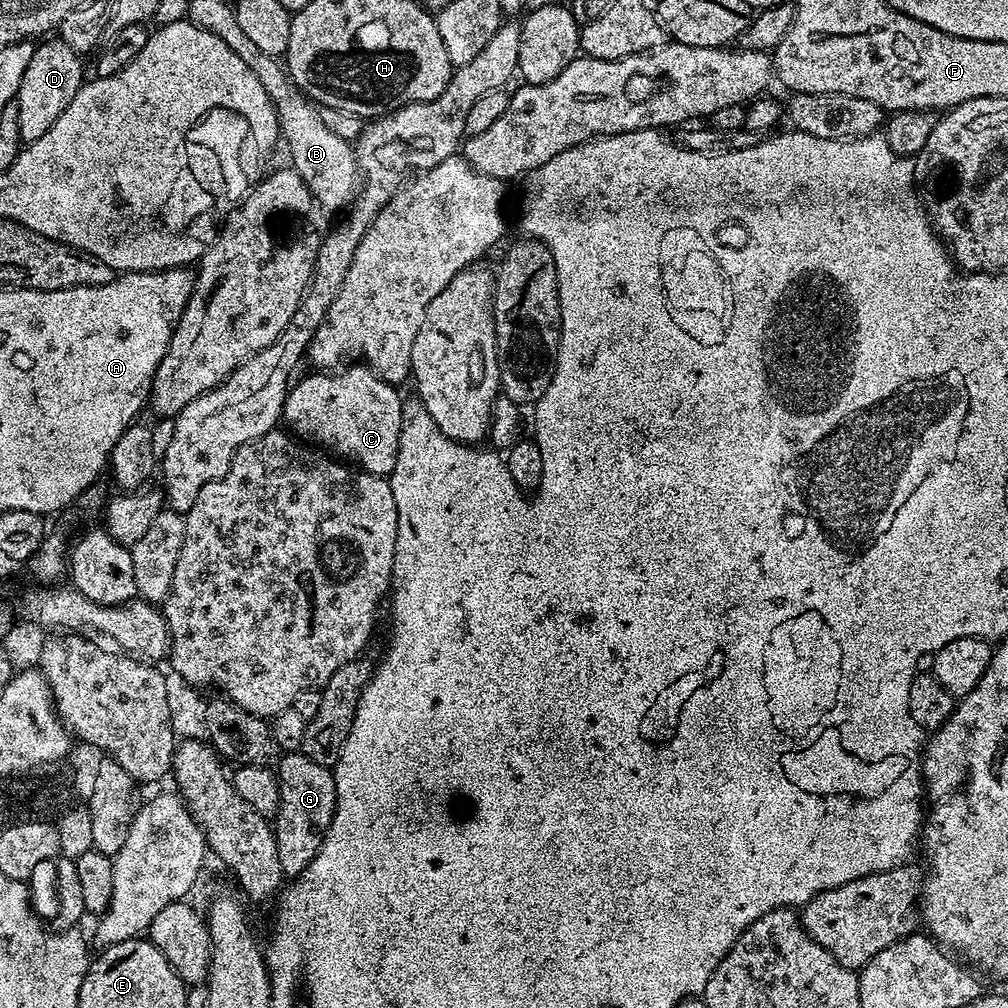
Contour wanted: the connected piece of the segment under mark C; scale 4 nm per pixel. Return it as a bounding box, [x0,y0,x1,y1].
[283,366,406,477]

